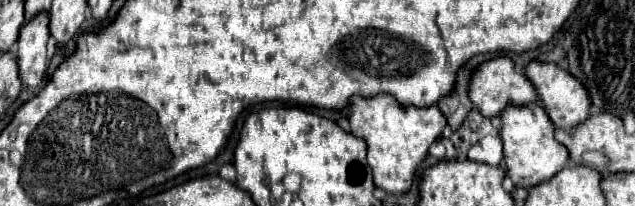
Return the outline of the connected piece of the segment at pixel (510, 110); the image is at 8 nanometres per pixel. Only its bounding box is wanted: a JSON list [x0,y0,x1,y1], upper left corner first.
[500,104,568,188]

